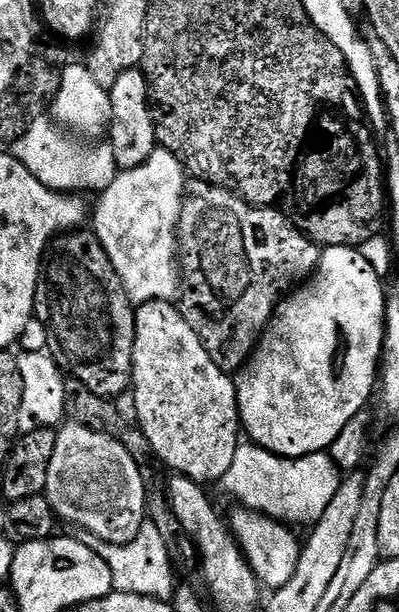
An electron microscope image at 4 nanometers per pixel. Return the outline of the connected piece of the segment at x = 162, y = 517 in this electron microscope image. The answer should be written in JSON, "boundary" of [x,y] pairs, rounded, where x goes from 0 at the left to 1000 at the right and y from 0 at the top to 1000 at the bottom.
{"boundary":[[[173,619],[165,621],[163,632],[163,681],[180,693],[228,698],[228,704],[248,704],[258,711],[268,711],[278,717],[308,724],[308,730],[318,730],[318,743],[328,743],[328,750],[338,750],[338,757],[353,761],[353,775],[358,776],[358,789],[363,791],[363,835],[368,850],[388,855],[388,861],[398,861],[398,874],[409,874],[409,887],[424,902],[424,915],[434,918],[436,925],[451,935],[454,930],[464,936],[479,935],[481,930],[486,935],[499,923],[494,889],[484,886],[479,874],[469,874],[459,855],[449,855],[439,835],[424,825],[416,775],[404,775],[401,770],[406,771],[406,768],[386,758],[383,732],[378,730],[378,724],[368,724],[368,711],[358,711],[353,696],[336,691],[326,683],[323,690],[303,676],[303,668],[293,663],[296,657],[291,654],[238,645],[238,639],[208,632],[208,626]]]}

